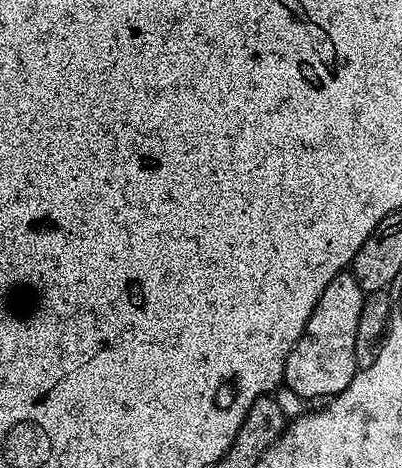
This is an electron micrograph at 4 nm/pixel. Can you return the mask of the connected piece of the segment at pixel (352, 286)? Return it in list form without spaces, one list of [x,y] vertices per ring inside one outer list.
[[[343,273],[328,281],[328,289],[320,293],[320,301],[316,301],[304,333],[282,364],[284,387],[292,394],[302,399],[325,400],[340,394],[349,385],[354,374],[360,370],[356,327],[360,325],[360,309],[366,296],[367,292],[363,291],[352,273]]]

